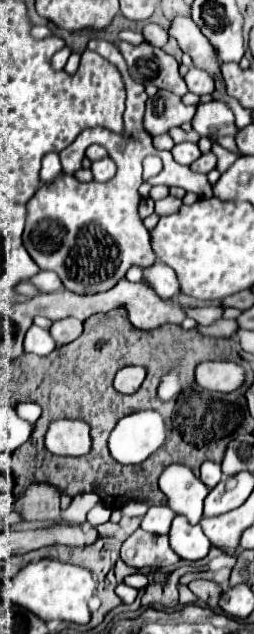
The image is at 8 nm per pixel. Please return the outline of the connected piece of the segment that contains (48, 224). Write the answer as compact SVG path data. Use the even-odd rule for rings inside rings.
M92 38L88 42L88 50L98 52L110 64L118 66L122 74L122 82L126 86L126 112L124 112L124 130L122 134L114 134L106 128L88 128L78 134L75 141L60 152L62 174L54 182L44 184L26 204L26 224L24 224L24 246L32 260L40 266L40 270L52 270L62 278L62 284L76 294L96 294L110 290L120 278L124 278L126 270L132 264L140 264L148 268L154 264L156 254L150 246L150 234L138 216L140 194L138 186L142 184L142 160L150 154L162 158L163 172L159 173L152 183L166 186L180 186L186 192L194 192L200 198L212 198L212 186L204 174L192 172L188 166L174 162L170 152L158 152L152 146L152 136L146 134L142 124L144 104L148 94L142 84L134 82L126 70L126 62L114 44L106 40ZM87 144L102 144L110 148L110 158L116 162L116 176L104 184L88 182L82 184L71 175L82 168Z

